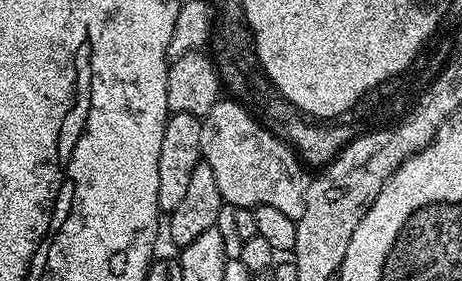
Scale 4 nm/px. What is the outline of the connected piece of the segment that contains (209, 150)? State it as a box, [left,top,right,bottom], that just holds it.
[201,99,310,221]

